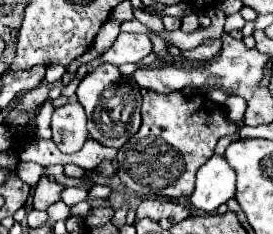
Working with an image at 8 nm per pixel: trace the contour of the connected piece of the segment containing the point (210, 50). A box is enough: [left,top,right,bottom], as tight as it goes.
[183,40,221,60]

